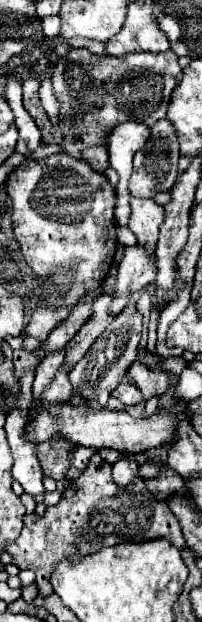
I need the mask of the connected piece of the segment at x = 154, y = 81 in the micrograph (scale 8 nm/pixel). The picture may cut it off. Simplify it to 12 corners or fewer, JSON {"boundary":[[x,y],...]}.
{"boundary":[[70,50],[54,68],[60,100],[82,114],[52,128],[34,80],[24,108],[46,144],[96,172],[116,124],[166,116],[178,56]]}

